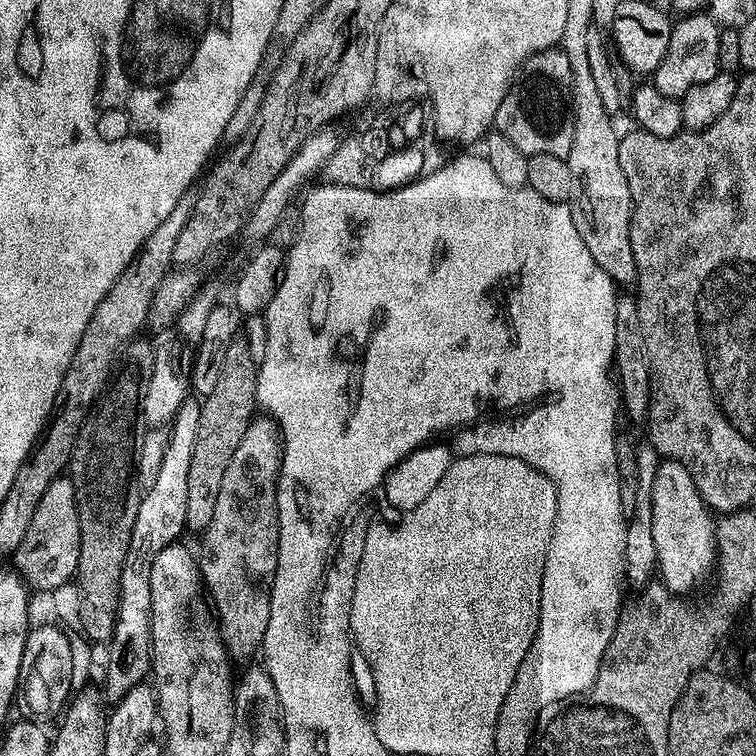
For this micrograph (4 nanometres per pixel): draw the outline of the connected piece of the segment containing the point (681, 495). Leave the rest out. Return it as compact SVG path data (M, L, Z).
M661 459L652 494L654 550L659 579L674 593L688 594L711 568L713 571L718 556L718 532L712 529L711 515L694 486L694 478L690 478L690 470L677 460Z

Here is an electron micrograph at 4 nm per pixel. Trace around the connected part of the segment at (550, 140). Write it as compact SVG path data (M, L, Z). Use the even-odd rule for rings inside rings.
M559 46L541 47L540 52L519 69L517 76L520 77L511 81L508 93L498 106L495 131L514 142L527 157L543 152L568 157L574 142L570 58L566 58L564 49Z

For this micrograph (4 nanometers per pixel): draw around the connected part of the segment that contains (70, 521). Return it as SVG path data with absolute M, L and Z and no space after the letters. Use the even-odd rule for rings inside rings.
M62 474L50 482L50 486L46 486L46 494L42 494L42 499L38 501L34 519L30 521L30 530L26 530L26 538L22 538L14 553L14 568L29 589L51 590L69 583L75 577L79 549L80 527L74 482L71 475Z

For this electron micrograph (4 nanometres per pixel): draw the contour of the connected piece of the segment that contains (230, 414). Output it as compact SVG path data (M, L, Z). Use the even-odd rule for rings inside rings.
M238 334L226 346L226 355L218 382L210 394L203 397L198 418L198 438L194 438L194 455L190 457L190 475L186 482L186 518L189 529L207 528L210 518L214 518L214 505L218 502L218 490L222 486L222 477L226 475L226 466L242 442L242 434L250 426L258 412L258 393L256 374L258 356L252 353L244 334Z

